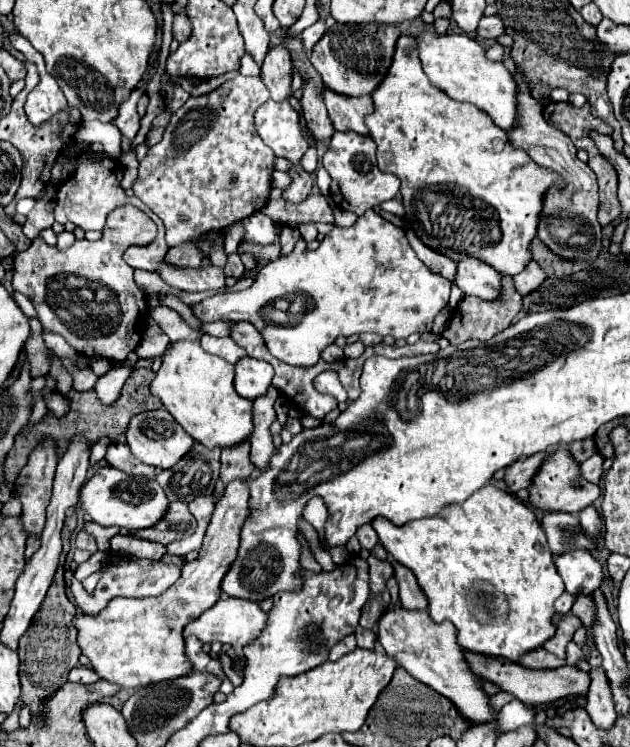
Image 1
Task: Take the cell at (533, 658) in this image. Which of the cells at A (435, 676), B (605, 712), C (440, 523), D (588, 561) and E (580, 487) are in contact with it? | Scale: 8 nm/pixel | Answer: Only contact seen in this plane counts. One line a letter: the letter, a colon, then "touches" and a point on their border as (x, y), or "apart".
A: apart
B: apart
C: touches (529, 651)
D: apart
E: apart

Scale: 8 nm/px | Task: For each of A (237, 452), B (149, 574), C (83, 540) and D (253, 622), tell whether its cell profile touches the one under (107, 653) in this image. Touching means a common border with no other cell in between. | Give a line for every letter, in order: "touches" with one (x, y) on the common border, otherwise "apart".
A: touches (237, 480)
B: touches (133, 597)
C: apart
D: touches (199, 615)

